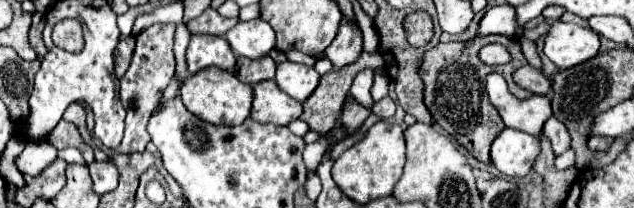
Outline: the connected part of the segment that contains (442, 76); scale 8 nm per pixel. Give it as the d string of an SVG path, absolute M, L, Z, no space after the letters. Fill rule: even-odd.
M484 35L476 37L470 41L452 41L452 43L438 43L434 49L428 49L424 53L422 65L420 65L420 77L424 81L424 105L428 107L430 115L434 117L434 123L440 125L446 133L450 133L462 147L468 149L468 153L482 161L490 163L490 145L498 137L498 133L504 129L504 123L498 115L498 111L492 107L488 101L486 93L486 75L496 71L504 75L504 79L510 85L510 93L514 93L518 99L526 99L532 93L520 89L512 81L512 73L526 65L528 61L524 59L520 51L520 41L516 37L506 37L506 35ZM486 43L502 43L506 49L512 53L512 61L508 65L484 65L478 59L478 49Z

